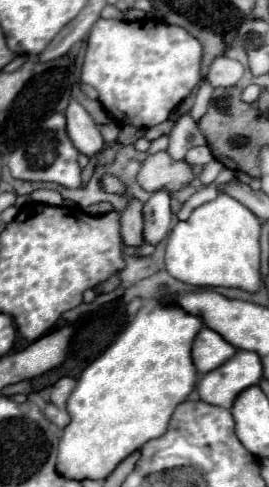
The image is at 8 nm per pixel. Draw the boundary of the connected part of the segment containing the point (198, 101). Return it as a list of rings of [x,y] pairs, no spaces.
[[[203,82],[203,86],[199,88],[199,92],[197,92],[197,96],[195,96],[195,104],[193,104],[191,112],[189,112],[189,116],[191,116],[195,122],[199,122],[199,120],[205,116],[207,106],[209,106],[209,100],[211,100],[211,94],[213,94],[213,88],[209,88],[209,82]]]

